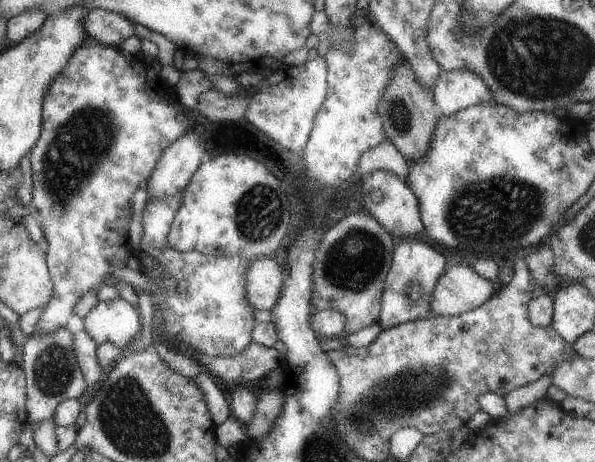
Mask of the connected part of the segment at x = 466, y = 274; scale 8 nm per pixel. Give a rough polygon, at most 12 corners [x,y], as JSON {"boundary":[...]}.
{"boundary":[[463,261],[442,274],[431,313],[458,316],[502,287]]}

